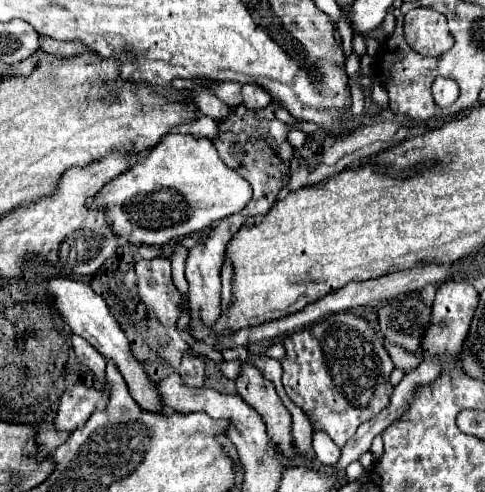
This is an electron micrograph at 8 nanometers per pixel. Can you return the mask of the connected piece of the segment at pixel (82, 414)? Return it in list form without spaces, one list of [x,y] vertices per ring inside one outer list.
[[[74,385],[64,391],[56,415],[56,429],[58,431],[74,431],[78,425],[86,423],[94,413],[96,401],[106,395],[106,389],[94,389],[86,385]]]

